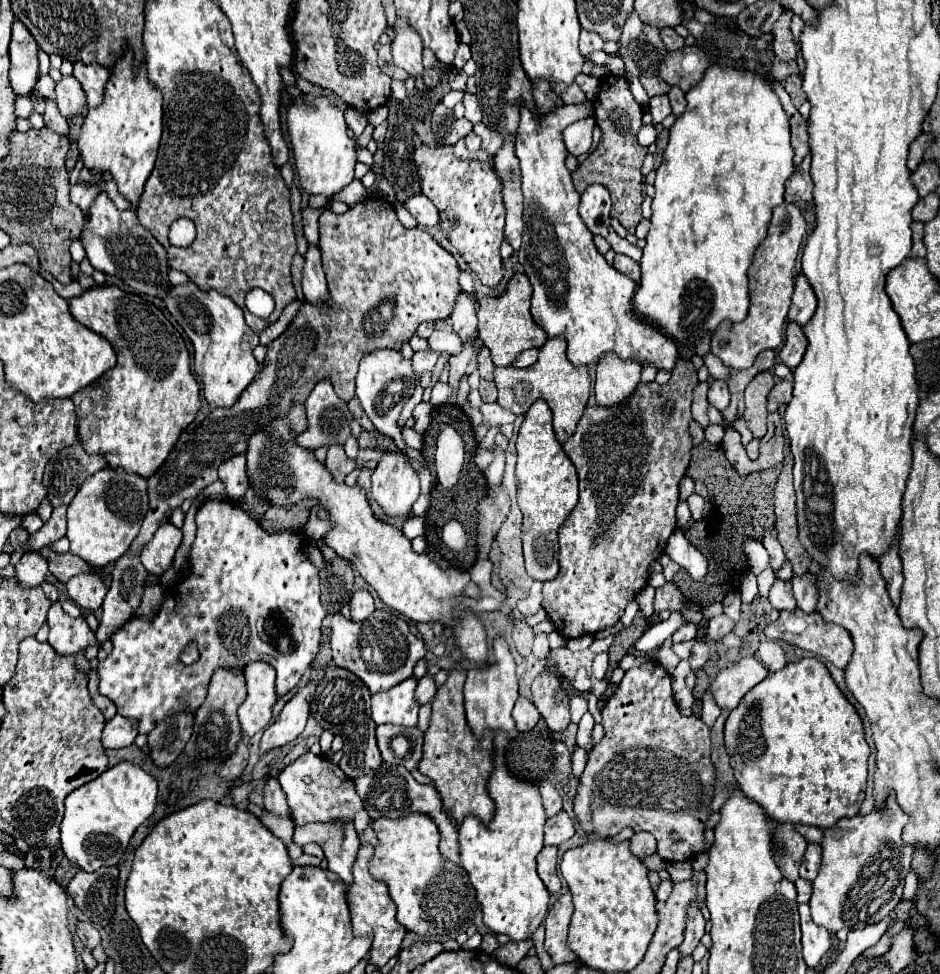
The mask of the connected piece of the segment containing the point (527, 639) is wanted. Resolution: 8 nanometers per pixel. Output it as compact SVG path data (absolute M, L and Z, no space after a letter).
M513 619L513 643L515 643L515 649L519 651L521 657L527 657L531 653L531 645L533 645L533 631L531 627L527 625L525 619Z

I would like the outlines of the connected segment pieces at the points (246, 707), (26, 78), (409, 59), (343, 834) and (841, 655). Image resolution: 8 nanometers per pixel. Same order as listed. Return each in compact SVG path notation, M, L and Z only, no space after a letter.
M253 661L245 669L247 699L239 705L239 723L243 735L253 737L271 721L271 709L277 701L275 669L265 661Z
M19 21L13 23L13 35L9 43L9 81L17 95L29 95L39 77L39 59L37 59L37 43L27 27Z
M405 19L395 21L395 39L391 43L391 55L393 63L401 69L405 69L409 75L419 77L423 73L423 63L421 63L421 53L423 53L423 43L421 37L417 35L415 29Z
M311 823L295 829L293 841L297 845L317 843L327 861L329 871L337 873L345 883L351 883L351 865L357 857L359 849L359 837L353 827L353 823Z
M795 609L795 611L781 611L779 619L769 623L765 627L765 635L773 641L785 641L793 647L801 647L805 651L811 651L811 653L817 653L821 657L825 657L827 661L831 661L835 667L839 669L845 669L849 659L851 659L851 653L853 653L853 641L851 641L851 635L835 625L835 623L827 623L819 613L803 613L801 609Z

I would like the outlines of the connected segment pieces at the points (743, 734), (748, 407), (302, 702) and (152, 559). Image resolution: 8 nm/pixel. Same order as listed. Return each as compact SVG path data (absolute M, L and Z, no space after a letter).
M801 659L795 663L787 663L781 671L771 673L767 679L763 679L759 685L755 685L747 695L743 695L743 699L739 701L739 705L729 713L729 719L725 723L725 747L727 753L731 757L731 767L735 771L735 779L739 789L753 801L757 801L765 813L779 821L779 823L803 823L803 825L813 825L819 829L827 829L831 827L835 821L843 819L843 817L853 817L855 813L859 813L859 807L865 799L865 783L867 783L867 759L869 759L869 745L865 741L865 733L863 733L863 723L861 717L857 715L855 707L845 699L845 695L837 689L835 681L831 679L827 667L815 659Z
M771 371L759 373L751 385L745 389L745 415L743 419L747 421L749 431L753 437L763 437L767 431L767 395L775 385L775 377Z
M311 679L305 687L301 687L283 707L279 717L265 729L261 739L261 753L267 753L275 747L291 743L303 729L309 717L309 705L315 695L317 679Z
M163 523L141 551L141 563L145 565L145 569L155 577L163 575L171 567L173 555L181 545L181 539L181 529L173 527L171 523Z

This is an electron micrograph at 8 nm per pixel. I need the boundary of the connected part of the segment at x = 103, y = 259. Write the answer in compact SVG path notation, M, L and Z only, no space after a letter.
M99 193L89 209L87 223L83 227L83 233L79 237L87 259L91 261L93 269L119 277L123 279L131 289L145 293L145 295L155 295L155 297L165 297L169 291L169 281L167 281L167 253L165 249L157 243L157 239L137 223L135 211L121 211L117 209L107 193Z

